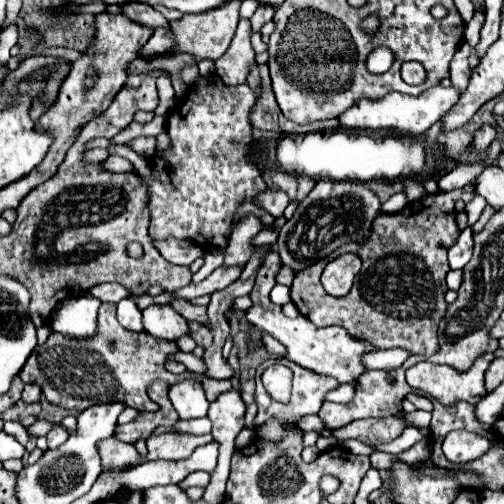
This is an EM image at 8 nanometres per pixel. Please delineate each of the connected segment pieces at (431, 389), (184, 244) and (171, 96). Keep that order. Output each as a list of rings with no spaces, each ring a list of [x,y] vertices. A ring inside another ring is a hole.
[[[485,354],[477,358],[475,364],[463,374],[447,366],[419,362],[407,370],[407,382],[419,392],[427,392],[435,396],[441,404],[455,404],[457,400],[477,404],[486,396],[483,376],[491,360],[493,356]]]
[[[153,240],[153,244],[171,264],[189,266],[193,260],[203,256],[203,248],[199,248],[199,244],[191,244],[191,240]]]
[[[162,75],[156,80],[159,104],[154,111],[155,115],[167,116],[168,113],[176,106],[175,92],[171,81]]]

